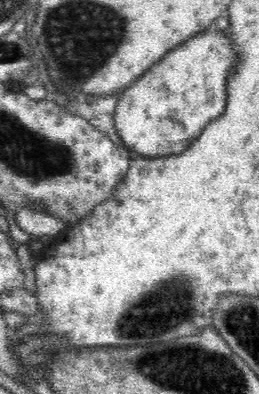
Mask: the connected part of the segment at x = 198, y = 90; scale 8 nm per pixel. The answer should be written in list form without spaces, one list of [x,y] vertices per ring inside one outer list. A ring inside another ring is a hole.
[[[204,30],[204,34],[194,36],[165,58],[166,60],[160,60],[160,64],[150,68],[150,72],[145,73],[136,84],[132,84],[130,90],[126,88],[119,97],[113,124],[120,140],[132,155],[158,158],[180,154],[192,146],[192,142],[202,134],[210,121],[216,120],[226,110],[228,78],[234,74],[238,58],[227,31]]]

